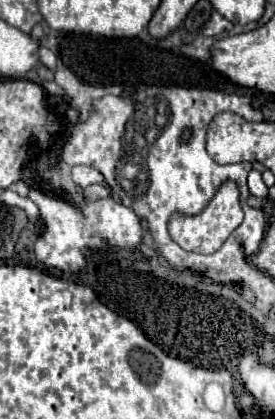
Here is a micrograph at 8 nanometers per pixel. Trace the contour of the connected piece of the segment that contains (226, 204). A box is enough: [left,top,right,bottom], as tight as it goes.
[168,181,244,255]

